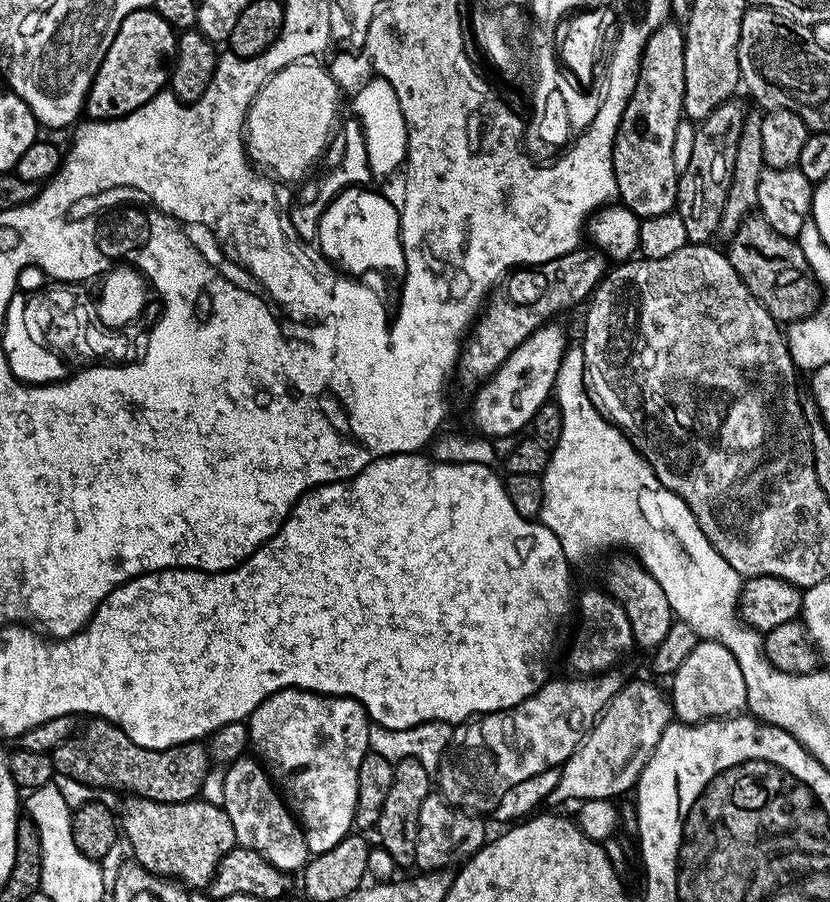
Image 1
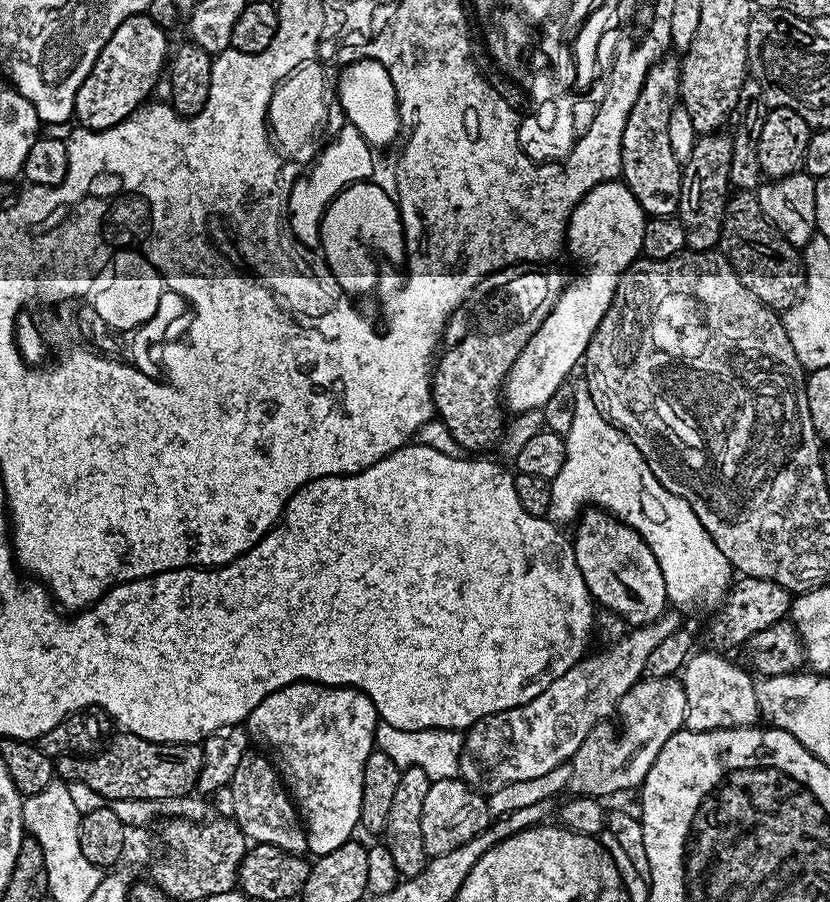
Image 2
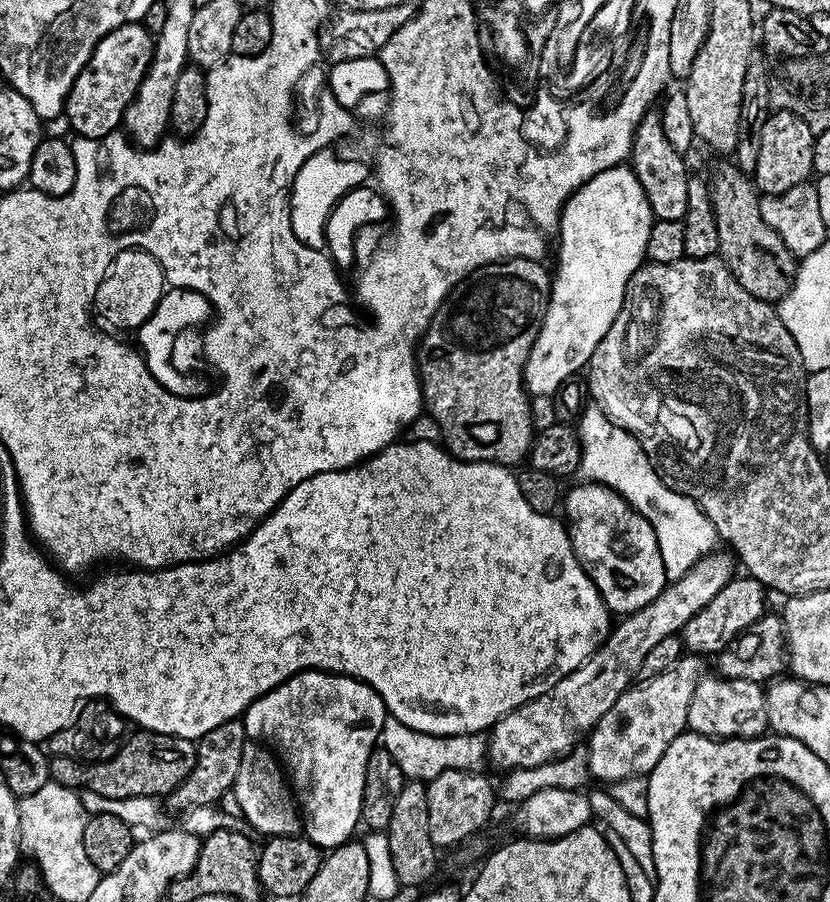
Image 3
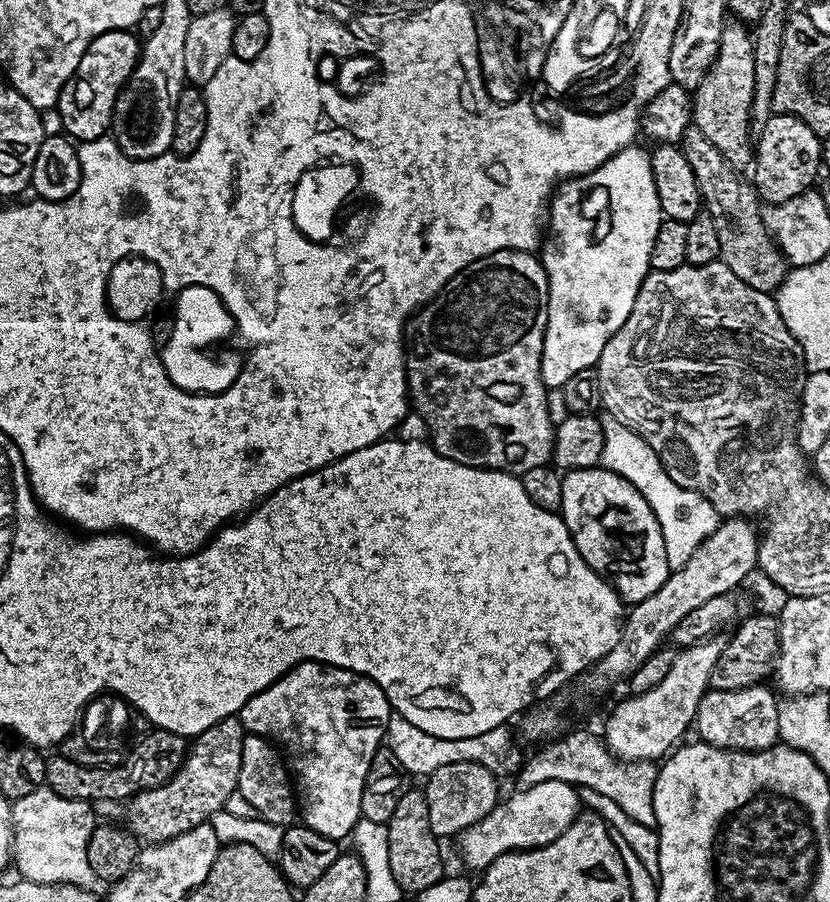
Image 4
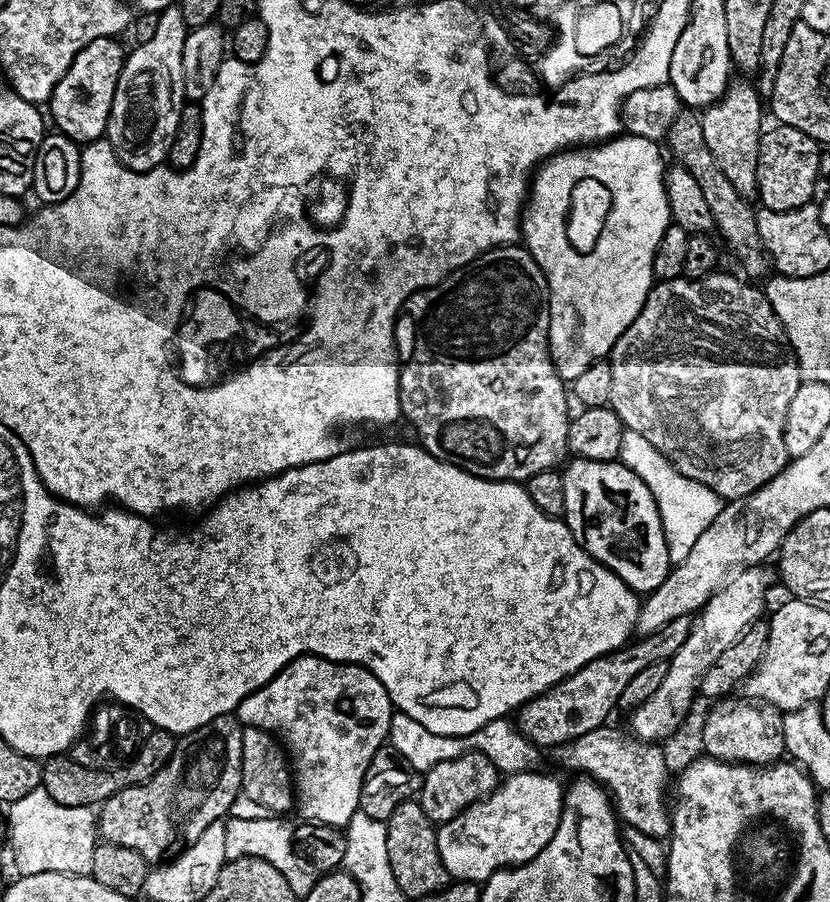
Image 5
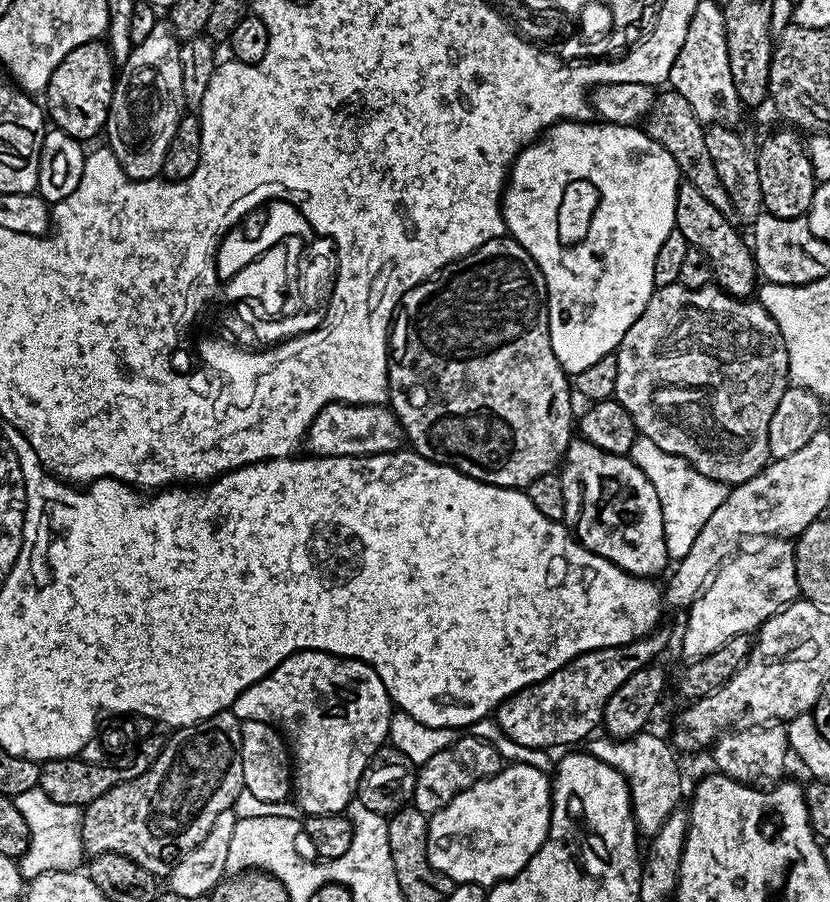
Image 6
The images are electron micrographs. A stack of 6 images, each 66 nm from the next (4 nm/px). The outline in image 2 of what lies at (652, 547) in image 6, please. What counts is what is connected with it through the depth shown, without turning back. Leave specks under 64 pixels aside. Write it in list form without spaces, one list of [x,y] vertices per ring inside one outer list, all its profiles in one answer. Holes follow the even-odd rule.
[[[588,506],[581,511],[575,528],[572,549],[578,570],[582,570],[588,593],[601,609],[618,614],[628,626],[653,624],[664,615],[670,604],[666,578],[662,578],[662,570],[650,546],[646,546],[632,527],[620,523],[607,511]]]

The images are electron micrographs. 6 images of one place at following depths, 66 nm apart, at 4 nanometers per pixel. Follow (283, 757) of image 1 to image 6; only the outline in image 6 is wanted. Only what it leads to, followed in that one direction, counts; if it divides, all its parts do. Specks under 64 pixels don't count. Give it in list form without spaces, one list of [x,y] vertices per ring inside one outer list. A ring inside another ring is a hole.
[[[309,650],[306,652],[295,652],[293,656],[287,656],[273,672],[266,674],[261,680],[254,682],[246,690],[242,690],[242,694],[238,694],[238,698],[232,704],[230,711],[242,722],[245,720],[266,722],[282,733],[285,741],[290,745],[290,752],[294,757],[294,788],[296,791],[294,801],[296,800],[296,804],[301,808],[301,813],[304,816],[321,816],[322,814],[343,813],[345,811],[344,807],[350,802],[353,803],[356,787],[366,770],[366,766],[372,760],[372,755],[389,739],[388,727],[391,724],[394,705],[388,696],[388,691],[382,682],[382,678],[378,678],[376,671],[366,662],[352,660],[348,656],[335,656],[329,652],[313,652]]]

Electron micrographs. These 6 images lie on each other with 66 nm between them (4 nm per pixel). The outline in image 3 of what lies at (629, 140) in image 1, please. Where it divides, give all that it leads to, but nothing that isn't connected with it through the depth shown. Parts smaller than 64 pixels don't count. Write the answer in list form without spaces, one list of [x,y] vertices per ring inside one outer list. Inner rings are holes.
[[[649,110],[638,122],[636,133],[632,139],[632,155],[630,167],[642,182],[646,198],[650,202],[650,210],[656,220],[683,220],[686,204],[689,202],[688,181],[690,171],[684,165],[685,157],[666,138],[663,130],[663,118],[656,110]]]

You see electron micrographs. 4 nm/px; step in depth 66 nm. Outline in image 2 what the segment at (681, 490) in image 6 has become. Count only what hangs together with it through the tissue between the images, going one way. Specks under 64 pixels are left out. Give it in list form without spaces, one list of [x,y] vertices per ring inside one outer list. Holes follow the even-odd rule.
[[[580,386],[570,392],[570,400],[578,409],[580,444],[576,444],[575,435],[564,436],[566,458],[562,462],[562,470],[550,482],[552,497],[547,519],[557,525],[565,526],[564,524],[568,523],[571,525],[585,506],[595,506],[601,510],[607,510],[620,523],[632,527],[644,539],[646,546],[650,546],[650,550],[662,570],[662,578],[666,578],[666,594],[677,609],[685,610],[684,608],[696,603],[713,603],[712,605],[715,605],[733,583],[734,569],[731,562],[724,557],[722,550],[718,550],[718,546],[714,546],[710,534],[706,534],[702,522],[694,514],[691,506],[682,497],[670,494],[670,490],[666,490],[666,486],[662,486],[658,482],[658,478],[654,478],[646,458],[634,446],[632,439],[617,428],[601,409],[596,407],[587,387]]]

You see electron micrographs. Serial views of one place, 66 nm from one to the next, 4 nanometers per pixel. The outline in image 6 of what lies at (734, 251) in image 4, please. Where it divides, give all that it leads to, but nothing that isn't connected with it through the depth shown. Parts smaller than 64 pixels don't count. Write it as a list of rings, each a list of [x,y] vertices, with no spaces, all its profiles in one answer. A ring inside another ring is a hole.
[[[665,90],[659,93],[652,111],[646,117],[646,131],[650,138],[654,138],[674,158],[680,168],[680,175],[687,183],[692,184],[704,197],[718,206],[725,214],[732,212],[730,194],[726,194],[726,186],[718,179],[718,170],[714,170],[714,162],[710,158],[710,150],[706,146],[706,128],[700,119],[690,110],[690,102],[682,98],[682,94]]]

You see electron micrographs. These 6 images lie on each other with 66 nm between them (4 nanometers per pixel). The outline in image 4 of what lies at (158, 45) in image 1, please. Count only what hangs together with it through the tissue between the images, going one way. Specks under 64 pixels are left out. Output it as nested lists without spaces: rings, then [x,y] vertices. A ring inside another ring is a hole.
[[[132,30],[98,34],[98,38],[90,42],[86,54],[82,54],[82,62],[78,62],[78,70],[74,70],[66,86],[62,86],[58,101],[63,131],[73,141],[99,140],[111,129],[116,96],[136,68],[141,47],[137,33]]]

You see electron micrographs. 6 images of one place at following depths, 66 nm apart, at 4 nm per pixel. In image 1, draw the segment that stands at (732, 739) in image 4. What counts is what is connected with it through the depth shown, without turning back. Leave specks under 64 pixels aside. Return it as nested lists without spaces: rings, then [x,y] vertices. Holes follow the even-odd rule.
[[[700,640],[694,651],[670,677],[670,699],[675,719],[681,724],[700,724],[704,720],[722,720],[741,715],[748,707],[746,681],[738,667],[738,658],[713,640]]]

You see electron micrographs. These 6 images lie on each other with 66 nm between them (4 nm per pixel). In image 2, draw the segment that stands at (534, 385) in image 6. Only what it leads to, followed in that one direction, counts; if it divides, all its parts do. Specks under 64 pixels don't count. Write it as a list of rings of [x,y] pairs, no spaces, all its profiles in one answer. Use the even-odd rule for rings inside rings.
[[[509,266],[491,272],[472,287],[471,294],[448,317],[442,337],[446,347],[432,370],[435,415],[438,420],[440,416],[453,442],[469,448],[472,454],[483,453],[483,448],[499,438],[506,417],[502,407],[504,379],[522,354],[522,346],[534,338],[538,326],[552,312],[566,283],[560,272],[527,272],[524,268]]]

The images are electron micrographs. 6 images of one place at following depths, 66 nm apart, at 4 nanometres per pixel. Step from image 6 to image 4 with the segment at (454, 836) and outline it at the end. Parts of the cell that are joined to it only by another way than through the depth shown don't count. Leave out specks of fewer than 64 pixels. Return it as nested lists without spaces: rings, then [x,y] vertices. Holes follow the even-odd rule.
[[[539,782],[537,785],[521,787],[517,791],[513,796],[505,795],[497,803],[496,808],[490,810],[490,814],[486,814],[486,818],[474,822],[474,826],[470,826],[465,832],[460,833],[458,837],[460,856],[470,867],[483,870],[489,868],[499,856],[507,852],[523,852],[529,848],[546,846],[560,837],[576,821],[582,811],[577,789],[566,782]]]

